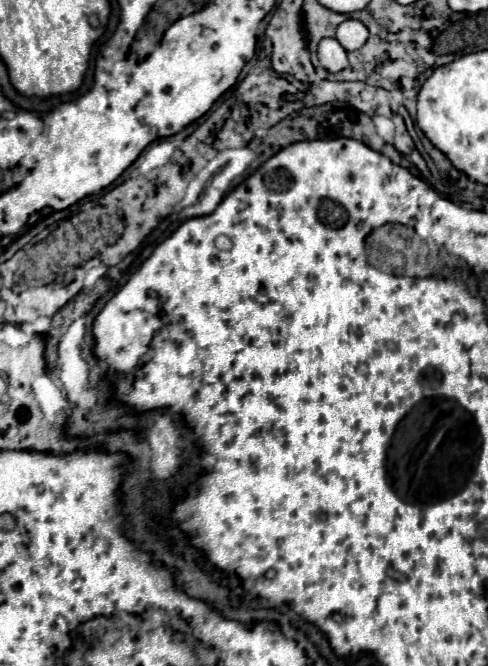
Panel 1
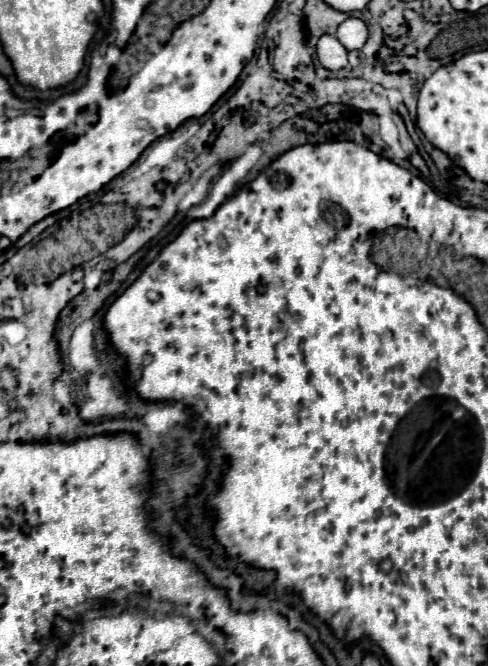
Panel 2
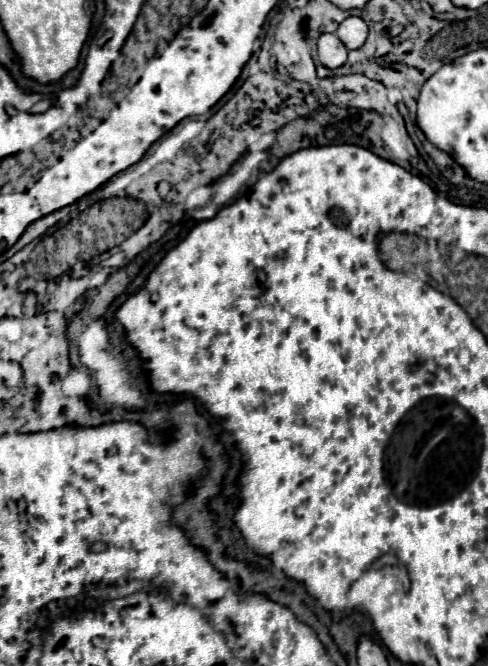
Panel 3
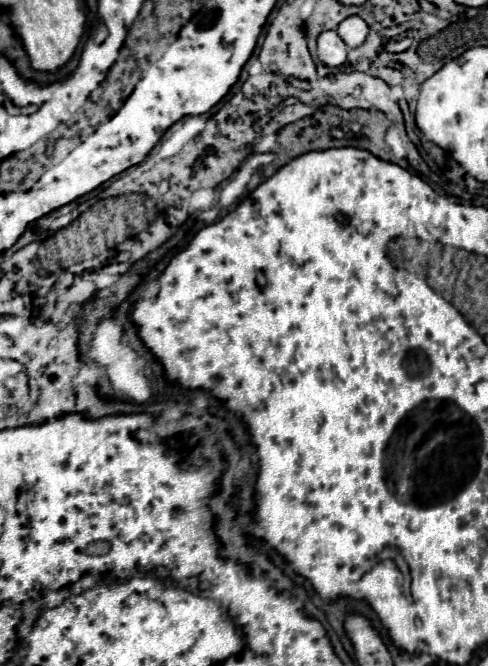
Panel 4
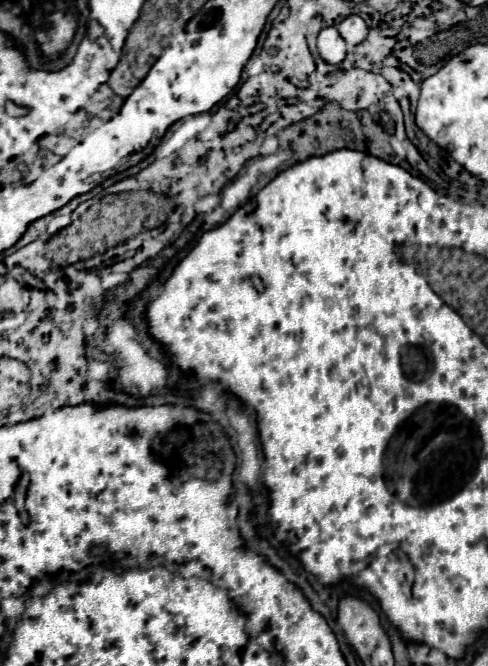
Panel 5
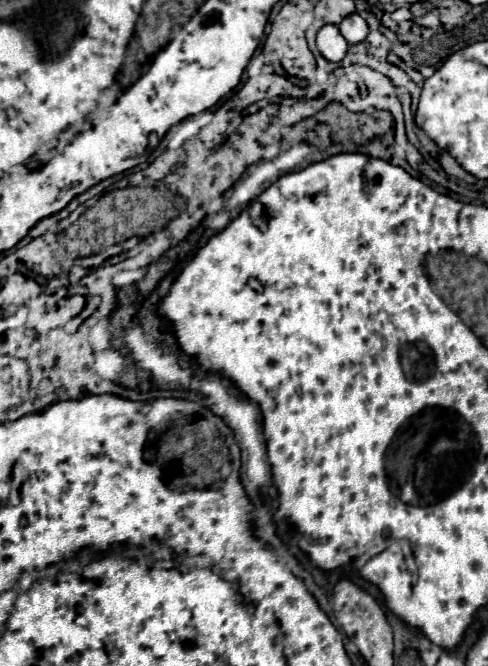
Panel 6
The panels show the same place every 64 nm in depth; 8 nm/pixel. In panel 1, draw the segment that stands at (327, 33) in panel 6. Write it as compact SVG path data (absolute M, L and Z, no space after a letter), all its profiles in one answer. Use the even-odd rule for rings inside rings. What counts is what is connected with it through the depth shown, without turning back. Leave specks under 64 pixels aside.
M324 38L318 44L318 58L322 68L326 68L328 72L340 72L348 66L348 58L346 58L346 50L340 46L340 42L336 38Z

